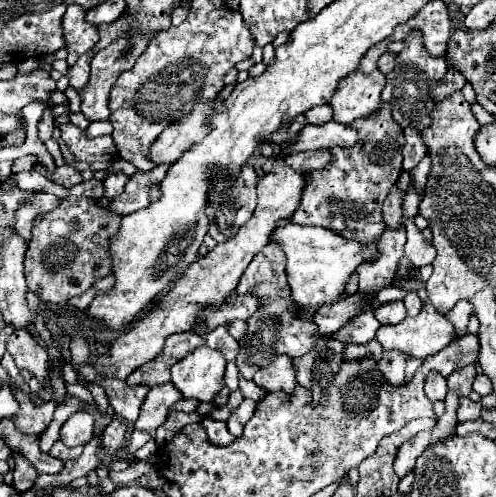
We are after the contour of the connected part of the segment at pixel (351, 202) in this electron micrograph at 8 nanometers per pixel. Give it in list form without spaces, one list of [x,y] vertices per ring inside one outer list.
[[[382,104],[380,112],[356,120],[352,126],[360,132],[358,144],[352,148],[330,148],[334,160],[324,170],[314,170],[310,174],[292,222],[322,226],[346,240],[372,244],[386,228],[382,220],[382,202],[402,172],[404,134],[392,120],[390,104]]]

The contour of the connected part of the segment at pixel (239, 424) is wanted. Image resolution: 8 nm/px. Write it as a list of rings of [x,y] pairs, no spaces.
[[[242,400],[242,404],[240,404],[240,406],[232,412],[232,416],[228,418],[228,430],[230,430],[232,436],[238,438],[238,436],[242,434],[244,426],[246,426],[246,422],[252,418],[254,410],[256,410],[256,402],[254,402],[254,400]]]

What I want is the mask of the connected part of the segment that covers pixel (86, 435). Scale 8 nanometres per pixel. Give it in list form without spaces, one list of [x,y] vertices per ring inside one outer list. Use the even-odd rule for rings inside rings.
[[[74,412],[60,428],[60,440],[66,446],[88,444],[94,436],[94,416],[90,412]]]

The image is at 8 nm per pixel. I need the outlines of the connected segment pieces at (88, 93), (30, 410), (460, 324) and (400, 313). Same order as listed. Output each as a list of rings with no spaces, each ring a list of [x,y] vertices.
[[[128,32],[126,38],[118,38],[116,42],[112,42],[108,48],[104,48],[102,52],[98,52],[92,60],[92,72],[90,72],[90,82],[86,84],[86,88],[80,92],[82,98],[82,114],[86,116],[86,120],[96,122],[96,120],[108,120],[110,116],[110,108],[108,108],[108,94],[112,84],[116,82],[116,78],[124,72],[130,70],[136,62],[136,58],[146,50],[148,42],[152,40],[152,36],[138,36],[134,32]]]
[[[16,392],[14,398],[20,402],[20,412],[12,416],[14,424],[22,430],[22,432],[28,432],[28,434],[42,434],[48,424],[52,422],[52,414],[54,414],[54,408],[56,404],[54,402],[46,402],[42,406],[34,406],[30,402],[28,396],[24,396],[22,392]]]
[[[462,300],[458,302],[446,316],[450,320],[450,324],[454,326],[454,338],[460,338],[464,334],[468,334],[468,318],[472,314],[472,304]]]
[[[396,300],[396,302],[388,302],[384,306],[380,306],[376,312],[374,312],[376,319],[382,324],[398,324],[406,317],[406,308],[402,300]]]

